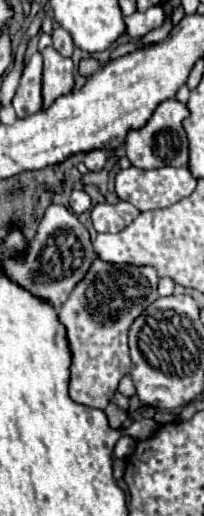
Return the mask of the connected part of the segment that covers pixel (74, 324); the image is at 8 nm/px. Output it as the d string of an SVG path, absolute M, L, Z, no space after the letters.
M100 258L92 264L82 282L76 284L58 318L66 328L72 356L70 398L78 404L104 410L124 374L130 372L128 326L158 298L158 274L152 266L108 264Z

